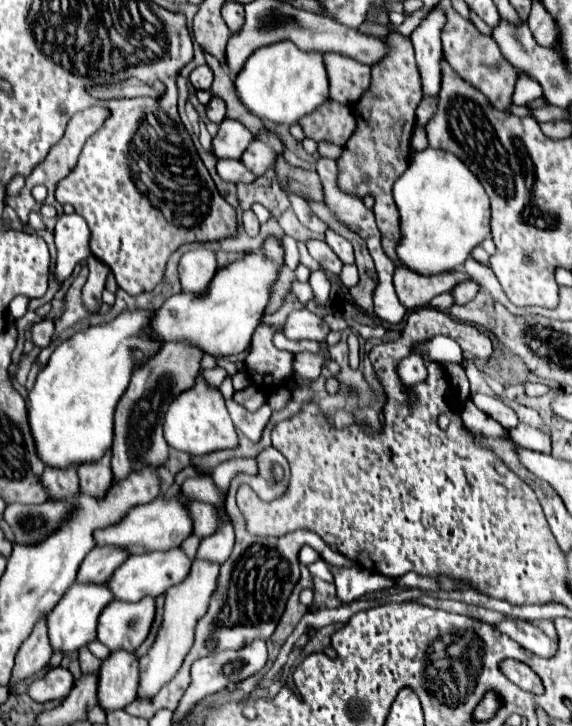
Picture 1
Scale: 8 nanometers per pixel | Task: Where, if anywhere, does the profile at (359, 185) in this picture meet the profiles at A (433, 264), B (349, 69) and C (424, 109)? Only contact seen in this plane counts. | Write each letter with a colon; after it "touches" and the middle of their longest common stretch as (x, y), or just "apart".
A: touches (398, 211)
B: touches (370, 78)
C: touches (415, 112)

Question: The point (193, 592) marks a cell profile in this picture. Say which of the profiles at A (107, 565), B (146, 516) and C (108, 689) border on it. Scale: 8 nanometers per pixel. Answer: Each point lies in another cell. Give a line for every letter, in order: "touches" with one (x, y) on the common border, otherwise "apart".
A: apart
B: apart
C: touches (138, 677)

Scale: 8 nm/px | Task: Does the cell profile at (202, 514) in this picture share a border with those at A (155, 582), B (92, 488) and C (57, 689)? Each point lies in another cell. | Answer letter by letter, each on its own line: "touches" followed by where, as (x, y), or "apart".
A: apart
B: apart
C: apart

